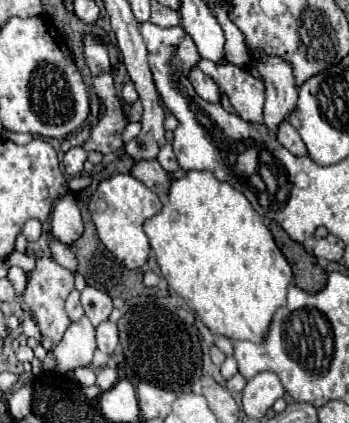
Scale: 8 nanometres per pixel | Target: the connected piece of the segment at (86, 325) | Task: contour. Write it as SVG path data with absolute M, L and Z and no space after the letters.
M86 316L70 324L64 338L52 350L56 370L60 374L66 374L78 366L88 366L92 362L92 356L96 350L94 330L96 328L92 326L92 322L88 322Z

